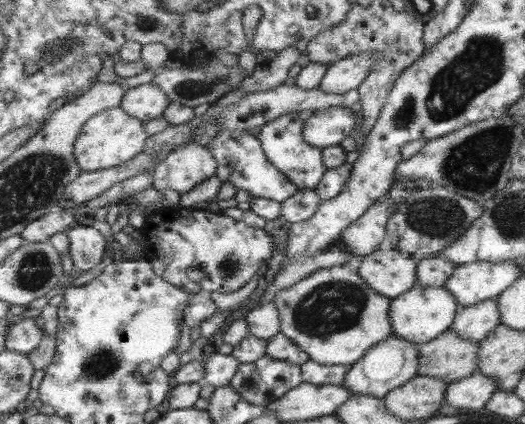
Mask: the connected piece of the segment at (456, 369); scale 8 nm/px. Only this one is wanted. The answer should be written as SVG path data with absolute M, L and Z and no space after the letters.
M448 330L428 343L420 343L421 364L418 375L454 382L476 371L478 342L466 340Z

